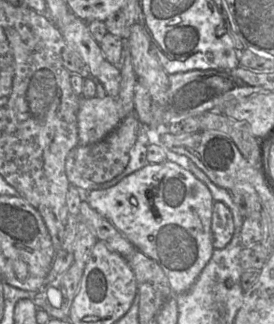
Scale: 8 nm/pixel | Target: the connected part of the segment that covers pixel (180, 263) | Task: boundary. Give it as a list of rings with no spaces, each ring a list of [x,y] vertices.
[[[174,162],[147,163],[113,187],[89,191],[84,201],[110,220],[137,250],[157,262],[168,278],[173,295],[185,293],[192,287],[215,250],[211,232],[214,203],[211,192],[190,171]]]

